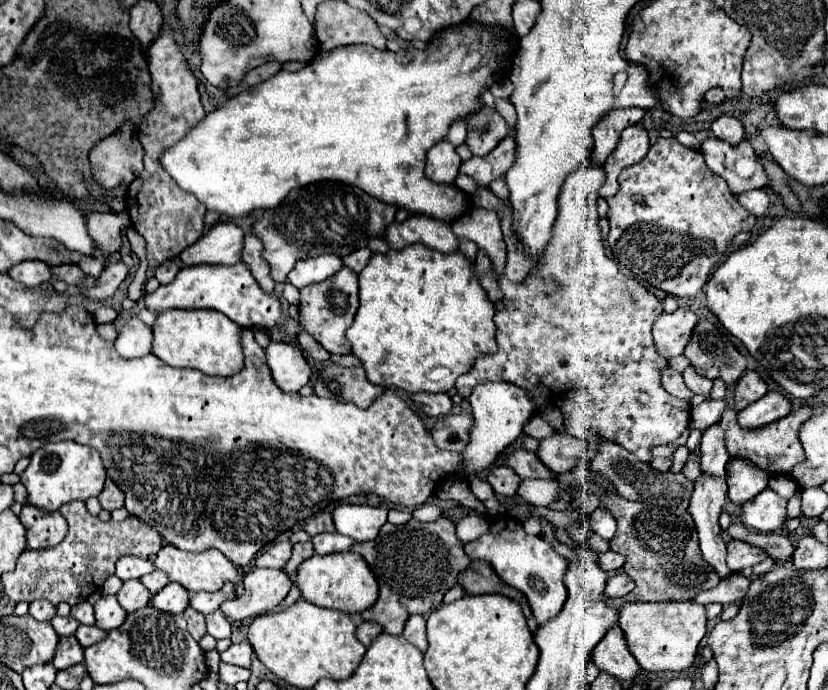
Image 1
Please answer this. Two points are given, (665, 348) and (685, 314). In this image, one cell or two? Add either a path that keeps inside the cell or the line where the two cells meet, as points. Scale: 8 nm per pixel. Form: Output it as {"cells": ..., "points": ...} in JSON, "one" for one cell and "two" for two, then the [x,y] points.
{"cells":"one","points":[[678,331]]}

